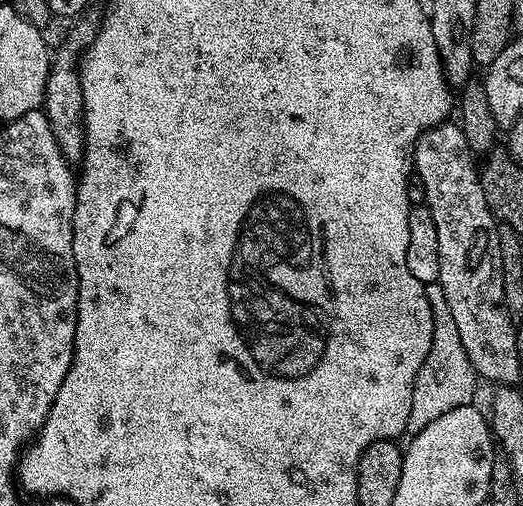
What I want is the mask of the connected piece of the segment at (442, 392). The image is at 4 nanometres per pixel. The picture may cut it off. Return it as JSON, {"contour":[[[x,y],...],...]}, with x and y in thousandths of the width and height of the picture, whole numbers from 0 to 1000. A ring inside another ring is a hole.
{"contour":[[[818,559],[813,583],[828,611],[828,662],[824,696],[816,696],[816,711],[809,711],[809,727],[801,727],[801,743],[793,743],[790,761],[780,838],[780,848],[790,854],[815,846],[816,838],[866,806],[902,796],[916,757],[916,741],[893,704],[893,688],[885,688],[885,672],[878,672],[878,648],[870,642],[870,625],[862,625],[862,609],[855,609],[855,585],[847,585],[843,559]]]}

